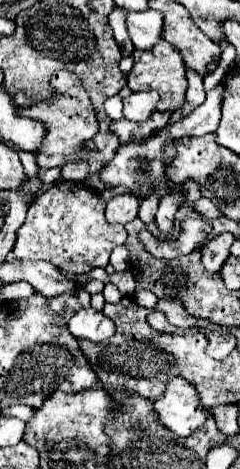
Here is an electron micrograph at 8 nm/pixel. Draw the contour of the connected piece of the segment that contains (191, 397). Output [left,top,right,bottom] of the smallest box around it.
[154,378,212,436]

